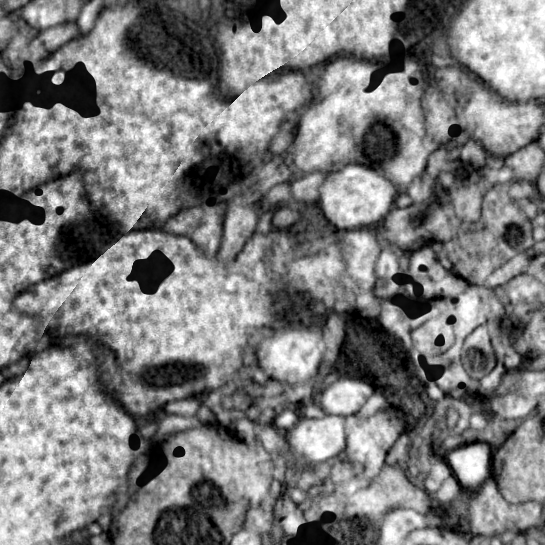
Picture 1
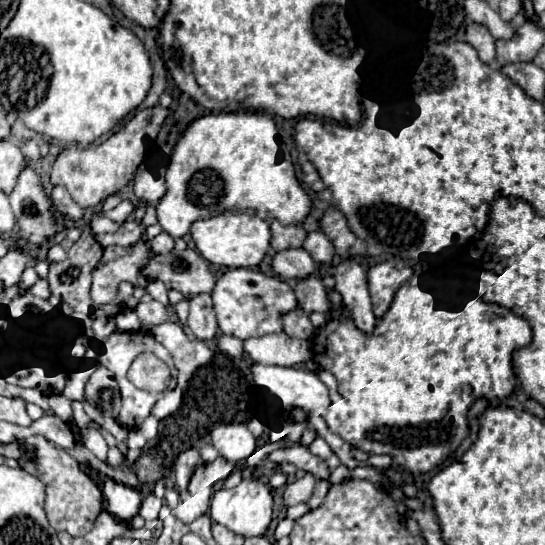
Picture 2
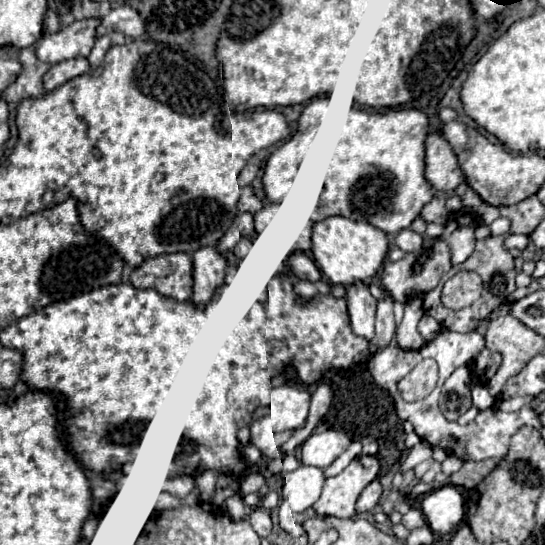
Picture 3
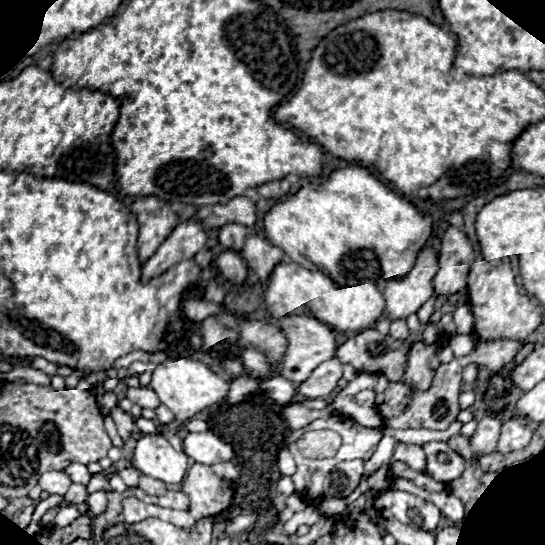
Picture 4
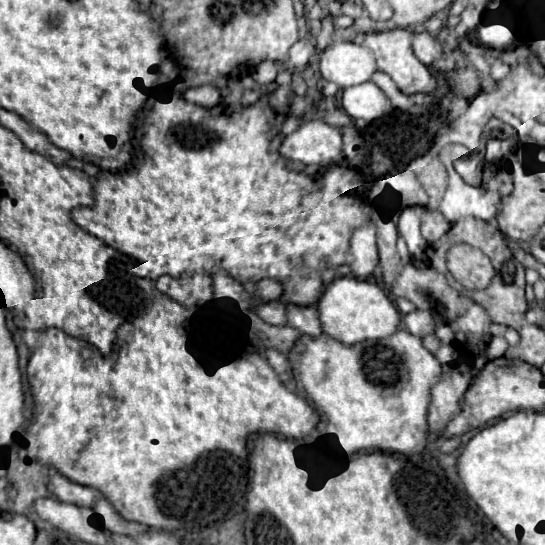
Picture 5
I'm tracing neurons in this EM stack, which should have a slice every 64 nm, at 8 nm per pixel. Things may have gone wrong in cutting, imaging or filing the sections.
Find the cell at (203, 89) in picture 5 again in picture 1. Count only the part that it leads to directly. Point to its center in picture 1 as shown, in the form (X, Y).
(188, 407)

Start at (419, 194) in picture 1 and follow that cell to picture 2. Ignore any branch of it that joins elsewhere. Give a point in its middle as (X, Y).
(163, 244)

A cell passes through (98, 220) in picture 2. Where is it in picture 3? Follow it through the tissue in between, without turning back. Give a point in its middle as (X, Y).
(499, 227)

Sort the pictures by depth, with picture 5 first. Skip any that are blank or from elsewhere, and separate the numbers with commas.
5, 3, 1, 4, 2

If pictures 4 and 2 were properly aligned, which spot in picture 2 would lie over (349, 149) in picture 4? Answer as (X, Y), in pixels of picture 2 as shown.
(275, 101)

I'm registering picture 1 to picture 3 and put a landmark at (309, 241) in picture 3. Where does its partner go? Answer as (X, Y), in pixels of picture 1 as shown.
(321, 190)

